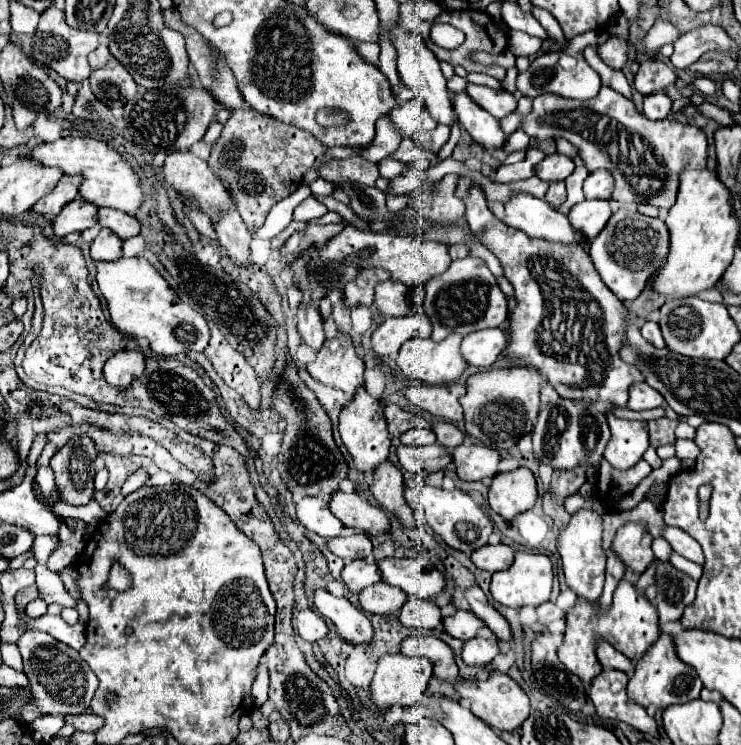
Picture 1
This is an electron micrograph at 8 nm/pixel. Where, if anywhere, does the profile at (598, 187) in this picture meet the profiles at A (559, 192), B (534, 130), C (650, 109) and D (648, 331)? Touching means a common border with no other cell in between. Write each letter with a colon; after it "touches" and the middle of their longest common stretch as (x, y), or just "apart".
A: apart
B: touches (611, 175)
C: apart
D: apart

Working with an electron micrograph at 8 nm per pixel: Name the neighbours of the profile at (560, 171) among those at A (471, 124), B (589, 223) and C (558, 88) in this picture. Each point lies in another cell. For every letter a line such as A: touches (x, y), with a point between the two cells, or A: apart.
A: apart
B: apart
C: apart

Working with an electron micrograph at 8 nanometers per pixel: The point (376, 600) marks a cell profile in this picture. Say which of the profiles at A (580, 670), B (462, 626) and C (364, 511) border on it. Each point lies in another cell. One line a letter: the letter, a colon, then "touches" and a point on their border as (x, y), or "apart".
A: apart
B: apart
C: apart

